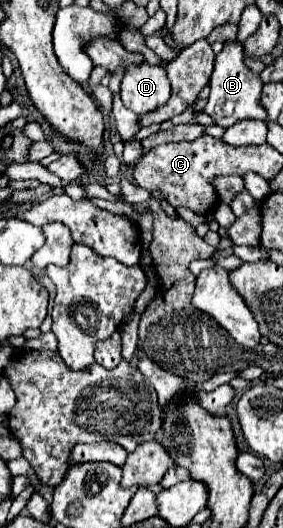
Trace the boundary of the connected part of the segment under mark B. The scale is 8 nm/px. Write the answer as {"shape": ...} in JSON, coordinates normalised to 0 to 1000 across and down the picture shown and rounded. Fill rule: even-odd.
{"shape":[[[837,78],[795,81],[788,97],[760,112],[760,131],[753,131],[753,142],[739,153],[746,180],[724,199],[724,214],[746,218],[753,229],[795,244],[859,225],[943,229],[943,210],[929,210],[922,188],[915,188],[922,161],[929,161],[922,146],[908,138],[894,138],[887,131],[873,131],[859,119],[859,89]]]}

